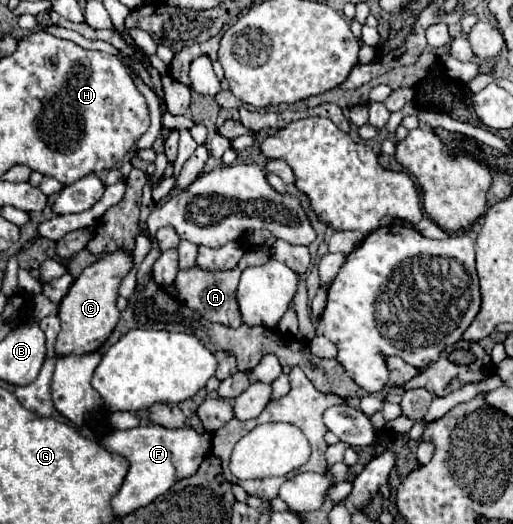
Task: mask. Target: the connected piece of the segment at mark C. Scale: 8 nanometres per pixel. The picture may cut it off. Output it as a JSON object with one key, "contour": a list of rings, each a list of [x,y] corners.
{"contour":[[[114,251],[110,255],[104,255],[100,261],[94,265],[86,267],[80,277],[72,283],[68,295],[60,301],[58,315],[62,321],[62,331],[58,333],[54,351],[56,357],[66,357],[66,355],[86,355],[92,351],[98,351],[104,341],[110,337],[114,331],[120,311],[116,309],[116,297],[118,297],[118,285],[124,275],[132,269],[132,257],[126,255],[124,251]]]}

